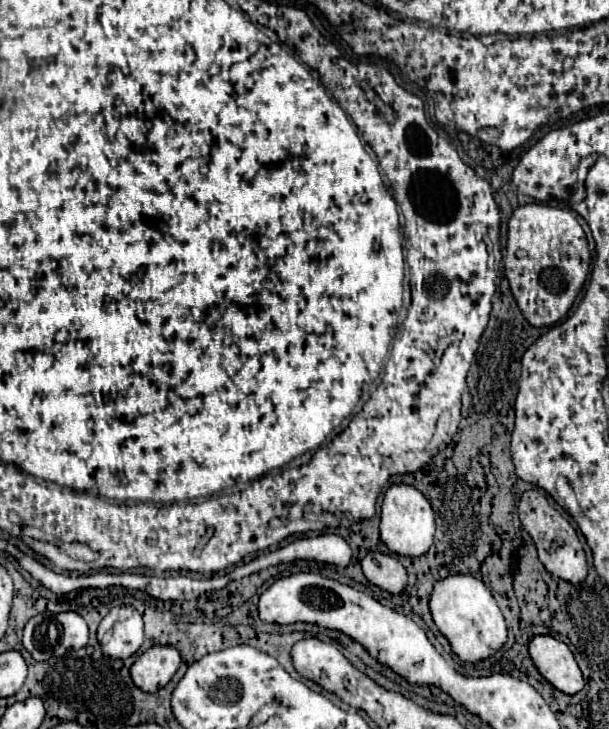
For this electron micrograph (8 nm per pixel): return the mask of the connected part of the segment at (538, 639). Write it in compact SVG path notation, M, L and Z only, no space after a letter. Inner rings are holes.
M536 635L530 641L530 657L540 675L550 681L558 691L574 695L582 691L584 677L572 651L550 635Z

